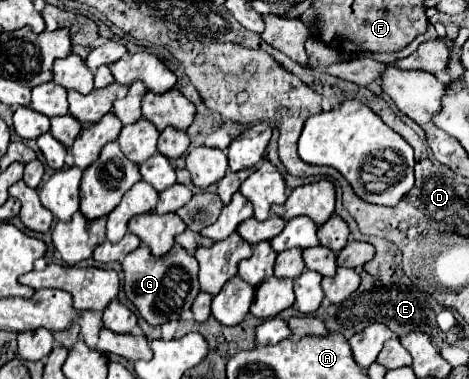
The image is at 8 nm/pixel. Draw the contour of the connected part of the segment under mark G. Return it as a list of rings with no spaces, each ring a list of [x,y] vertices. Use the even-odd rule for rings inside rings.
[[[142,244],[122,260],[122,268],[126,296],[136,304],[138,314],[150,324],[164,324],[180,318],[180,314],[192,306],[196,294],[200,292],[196,258],[176,244],[164,256],[150,254],[148,246]]]

